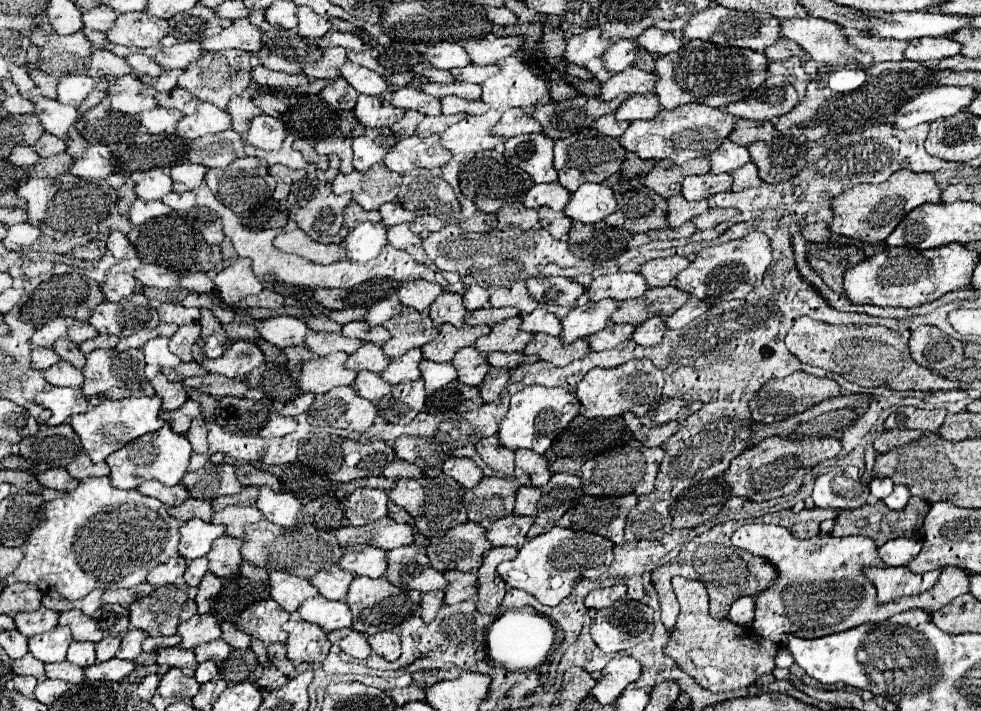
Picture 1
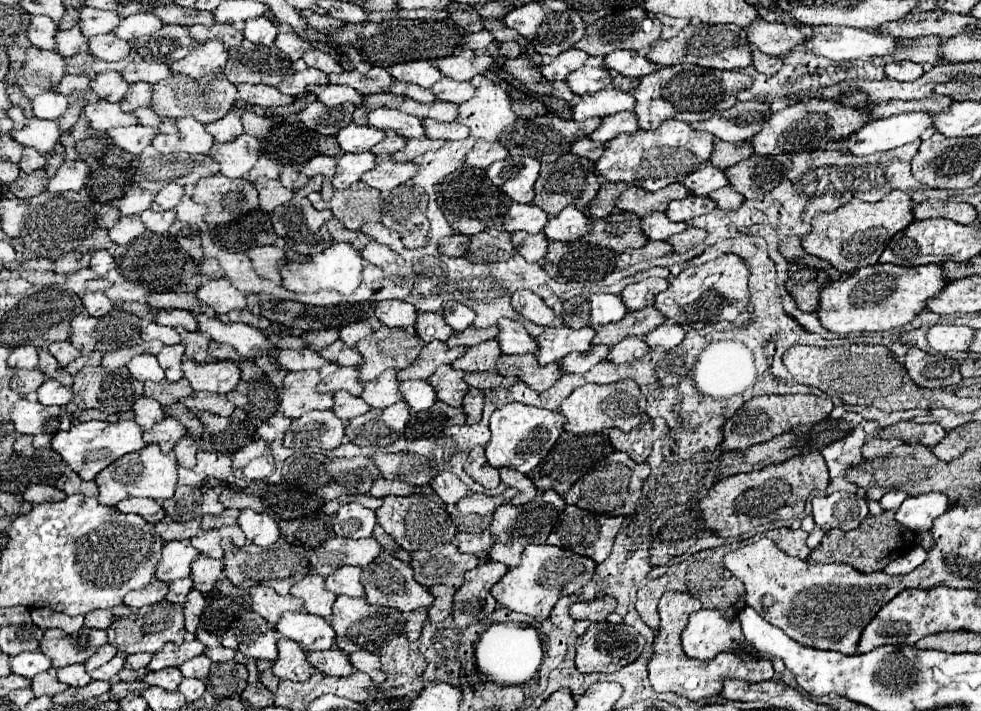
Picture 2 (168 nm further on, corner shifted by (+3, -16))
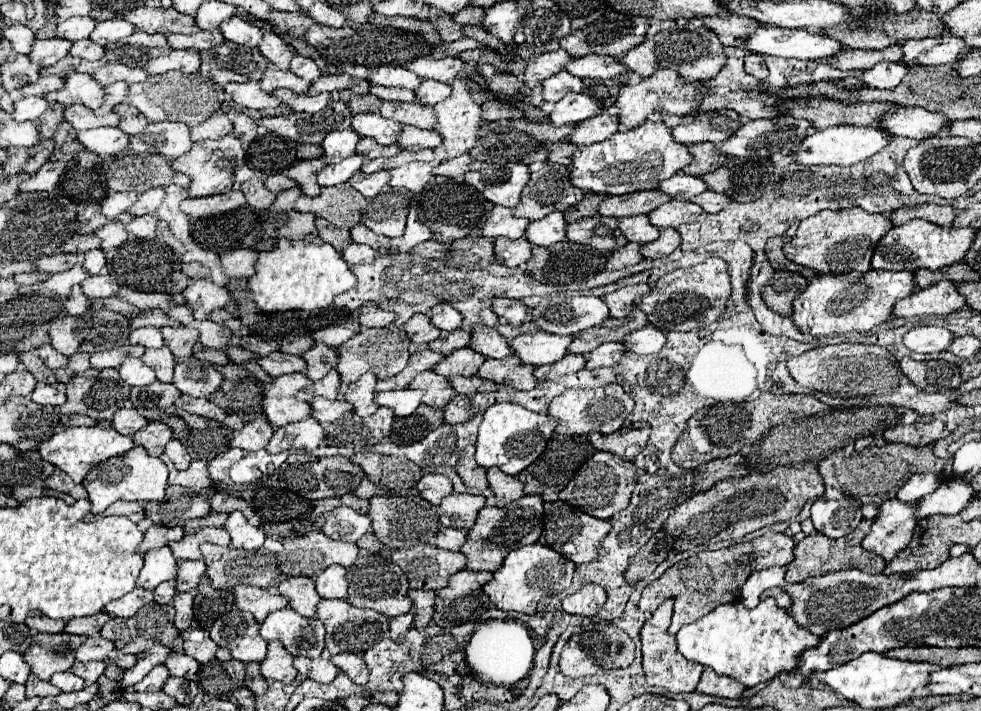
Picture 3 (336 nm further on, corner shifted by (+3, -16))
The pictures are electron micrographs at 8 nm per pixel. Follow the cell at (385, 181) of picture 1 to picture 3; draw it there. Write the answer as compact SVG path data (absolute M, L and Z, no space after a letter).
M348 182L332 188L322 188L322 192L314 198L300 196L294 202L294 210L310 212L332 222L336 228L352 228L362 220L362 212L366 208L366 198L358 194Z

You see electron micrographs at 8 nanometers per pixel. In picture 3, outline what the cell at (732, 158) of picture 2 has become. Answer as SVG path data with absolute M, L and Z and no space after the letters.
M704 142L704 144L690 144L690 154L692 154L692 162L682 168L682 172L698 176L698 174L706 174L712 172L716 168L720 168L728 158L724 154L718 154L714 144Z

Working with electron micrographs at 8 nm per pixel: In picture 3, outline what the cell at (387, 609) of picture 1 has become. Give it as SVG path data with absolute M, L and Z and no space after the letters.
M320 600L316 608L318 618L322 620L326 628L326 650L330 654L340 654L340 652L364 652L368 646L374 644L374 640L388 636L388 624L390 618L376 612L376 610L362 610L350 606L346 600Z

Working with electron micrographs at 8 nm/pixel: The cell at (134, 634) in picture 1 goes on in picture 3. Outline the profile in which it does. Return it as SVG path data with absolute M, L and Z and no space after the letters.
M76 662L70 672L74 672L76 676L84 678L86 684L94 684L98 680L98 676L104 674L104 668L106 668L106 662Z

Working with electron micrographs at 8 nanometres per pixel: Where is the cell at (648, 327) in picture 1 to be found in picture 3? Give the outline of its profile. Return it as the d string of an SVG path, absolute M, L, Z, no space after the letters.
M606 342L600 344L594 352L588 354L584 368L602 368L602 366L614 366L624 354L624 346L620 342Z

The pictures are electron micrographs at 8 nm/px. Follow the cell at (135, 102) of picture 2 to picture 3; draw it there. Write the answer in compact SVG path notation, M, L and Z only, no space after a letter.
M116 82L116 84L110 84L110 86L104 86L104 104L102 104L102 112L110 112L116 104L124 102L126 98L126 88L128 84L126 82Z

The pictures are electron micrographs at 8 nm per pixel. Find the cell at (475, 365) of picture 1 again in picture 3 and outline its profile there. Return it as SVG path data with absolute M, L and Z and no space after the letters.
M426 370L426 372L420 372L412 382L410 382L410 388L418 388L418 390L424 390L424 396L422 396L422 402L428 404L428 406L434 406L434 408L444 408L450 398L456 394L448 380L442 378L440 374L436 374L434 370Z

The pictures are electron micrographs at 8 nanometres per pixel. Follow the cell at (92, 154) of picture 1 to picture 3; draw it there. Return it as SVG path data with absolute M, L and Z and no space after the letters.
M46 162L34 176L24 180L18 190L20 192L52 192L64 174L62 162Z

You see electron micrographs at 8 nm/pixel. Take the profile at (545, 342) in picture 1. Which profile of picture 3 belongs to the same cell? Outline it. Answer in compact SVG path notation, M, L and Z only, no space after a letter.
M508 356L504 360L486 358L478 370L478 376L492 380L496 384L508 384L516 390L532 390L536 386L536 378L532 374L534 368L518 364L516 356Z

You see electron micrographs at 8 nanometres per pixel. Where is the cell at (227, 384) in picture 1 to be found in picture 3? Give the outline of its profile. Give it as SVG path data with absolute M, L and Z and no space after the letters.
M180 396L176 400L176 406L190 412L190 414L198 414L198 416L204 416L204 418L210 418L210 420L218 420L218 422L224 422L226 418L226 412L222 408L218 408L216 404L212 404L210 400L206 398L192 398L192 396Z

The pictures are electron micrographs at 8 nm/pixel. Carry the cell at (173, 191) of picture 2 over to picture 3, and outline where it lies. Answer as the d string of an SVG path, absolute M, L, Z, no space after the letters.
M152 188L152 190L146 190L138 200L136 204L132 204L132 208L128 210L132 216L142 216L142 214L148 214L148 212L154 212L160 202L164 198L164 190L162 188Z

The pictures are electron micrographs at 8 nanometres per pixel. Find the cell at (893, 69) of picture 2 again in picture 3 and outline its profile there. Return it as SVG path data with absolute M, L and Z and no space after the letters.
M880 62L874 68L866 70L862 76L862 82L868 88L876 88L876 90L894 90L904 74L908 72L908 68L902 62Z

